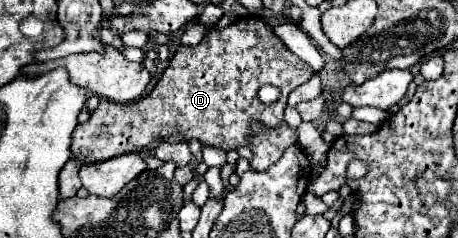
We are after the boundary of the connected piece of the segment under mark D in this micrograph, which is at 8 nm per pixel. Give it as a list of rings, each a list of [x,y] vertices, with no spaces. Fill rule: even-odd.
[[[244,16],[236,20],[234,24],[222,28],[222,30],[210,30],[206,38],[198,46],[180,46],[170,60],[170,64],[164,68],[162,78],[158,84],[152,88],[152,92],[140,100],[128,102],[128,104],[114,104],[110,100],[100,100],[98,108],[90,114],[90,120],[84,124],[78,124],[74,130],[74,140],[72,140],[72,154],[80,158],[82,162],[100,162],[108,160],[118,154],[126,152],[142,152],[142,150],[152,150],[160,140],[190,140],[196,138],[202,144],[212,144],[222,150],[234,150],[238,146],[248,146],[252,150],[252,162],[250,166],[256,172],[268,170],[272,164],[280,160],[284,154],[284,148],[288,144],[294,144],[298,140],[296,130],[290,130],[284,124],[284,108],[286,108],[286,98],[288,94],[310,80],[314,70],[300,60],[296,54],[292,54],[282,40],[272,32],[272,28],[258,16]],[[274,82],[280,88],[280,100],[274,104],[262,104],[258,100],[258,88],[264,84]],[[250,120],[262,120],[270,130],[250,136],[248,134],[248,124]]]

